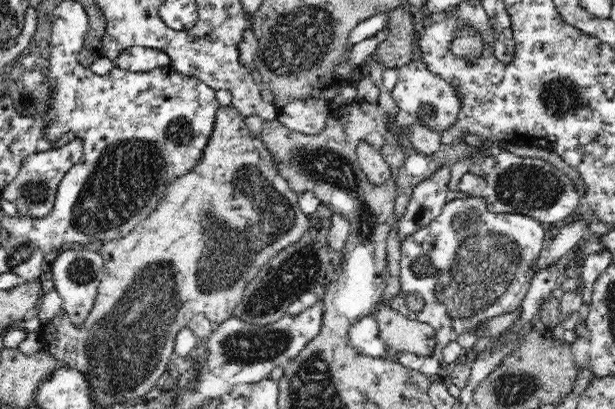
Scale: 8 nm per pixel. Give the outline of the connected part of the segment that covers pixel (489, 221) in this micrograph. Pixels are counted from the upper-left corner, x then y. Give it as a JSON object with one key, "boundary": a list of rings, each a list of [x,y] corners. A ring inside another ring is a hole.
{"boundary":[[[453,196],[453,200],[443,205],[441,214],[433,219],[426,227],[411,233],[401,241],[402,260],[399,264],[399,285],[401,293],[395,295],[388,307],[405,315],[409,320],[418,320],[430,325],[436,332],[436,349],[428,356],[418,356],[414,353],[402,351],[396,355],[396,360],[405,368],[414,373],[423,374],[426,377],[434,376],[443,372],[446,364],[443,359],[443,350],[448,343],[458,340],[465,331],[474,328],[480,323],[516,312],[521,308],[521,303],[529,290],[532,278],[535,276],[536,261],[547,242],[542,223],[533,217],[522,213],[494,213],[488,210],[487,203],[481,197],[460,198]],[[475,211],[477,218],[470,222],[465,228],[452,228],[452,221],[456,215],[470,215]],[[409,293],[420,293],[424,299],[424,307],[416,313],[410,311],[406,304],[404,295]]]}

